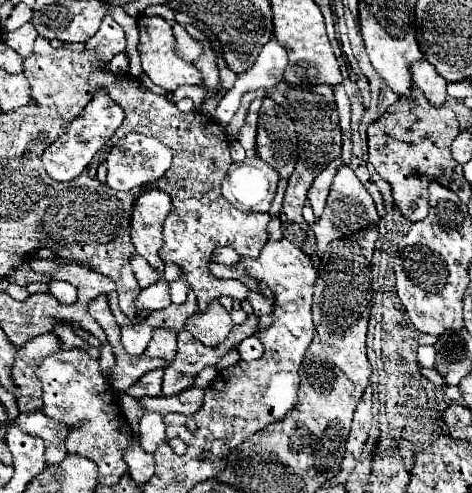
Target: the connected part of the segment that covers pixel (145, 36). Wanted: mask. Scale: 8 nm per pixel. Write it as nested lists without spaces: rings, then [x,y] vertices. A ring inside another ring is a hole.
[[[142,16],[138,20],[138,27],[140,30],[138,49],[140,49],[140,57],[142,57],[142,69],[150,77],[152,83],[156,83],[166,91],[175,91],[184,85],[200,85],[202,83],[200,69],[194,63],[190,63],[190,61],[200,59],[200,55],[204,51],[202,43],[192,39],[192,35],[188,35],[180,23],[174,23],[170,27],[168,22],[160,16]]]

